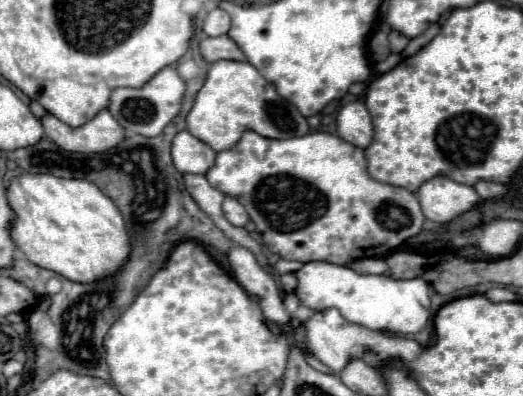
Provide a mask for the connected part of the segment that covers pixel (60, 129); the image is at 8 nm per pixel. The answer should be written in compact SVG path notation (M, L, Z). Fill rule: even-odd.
M100 110L92 120L78 128L64 124L52 114L44 114L40 122L44 126L46 138L50 138L66 152L106 152L114 148L118 140L124 140L124 128L106 110Z

